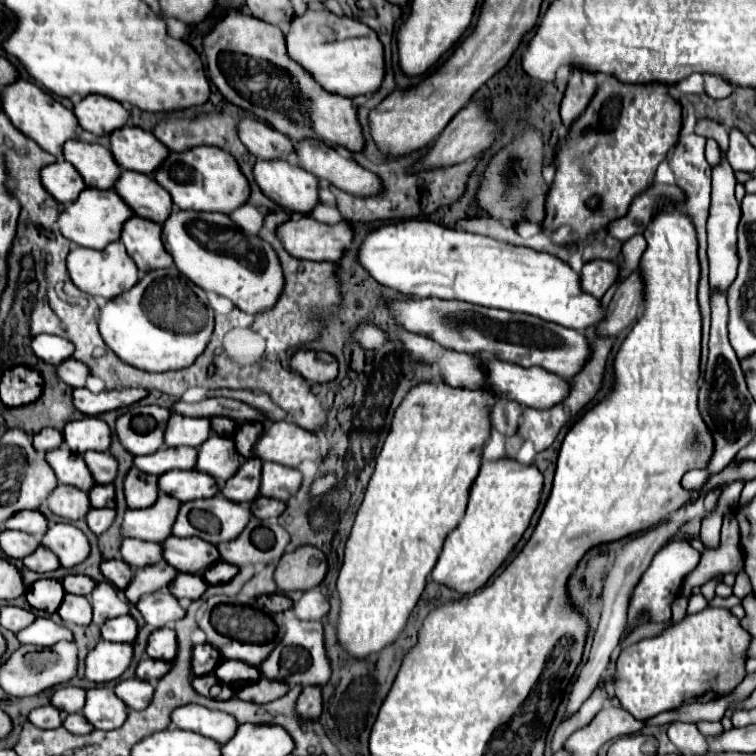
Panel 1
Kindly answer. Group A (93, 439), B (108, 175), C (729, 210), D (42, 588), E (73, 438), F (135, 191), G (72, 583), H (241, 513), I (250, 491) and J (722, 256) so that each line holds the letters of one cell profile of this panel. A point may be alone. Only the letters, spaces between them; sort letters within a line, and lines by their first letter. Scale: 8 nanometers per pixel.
A E
B
C J
D
F
G
H
I

